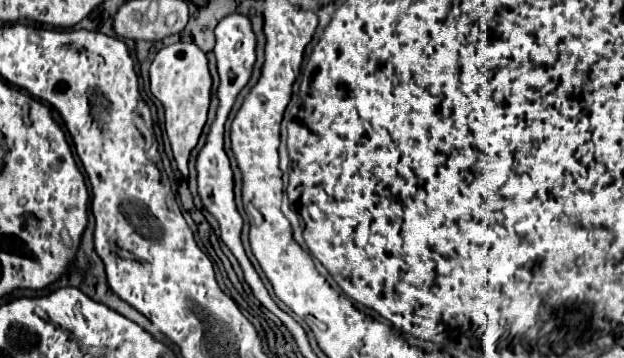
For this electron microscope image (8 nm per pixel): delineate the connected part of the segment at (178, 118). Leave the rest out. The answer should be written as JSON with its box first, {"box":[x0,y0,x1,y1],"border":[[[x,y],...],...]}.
{"box":[151,42,213,178],"border":[[[177,42],[157,52],[151,64],[151,92],[165,108],[165,130],[183,178],[189,178],[189,156],[197,146],[211,106],[213,78],[205,52],[193,42]]]}

